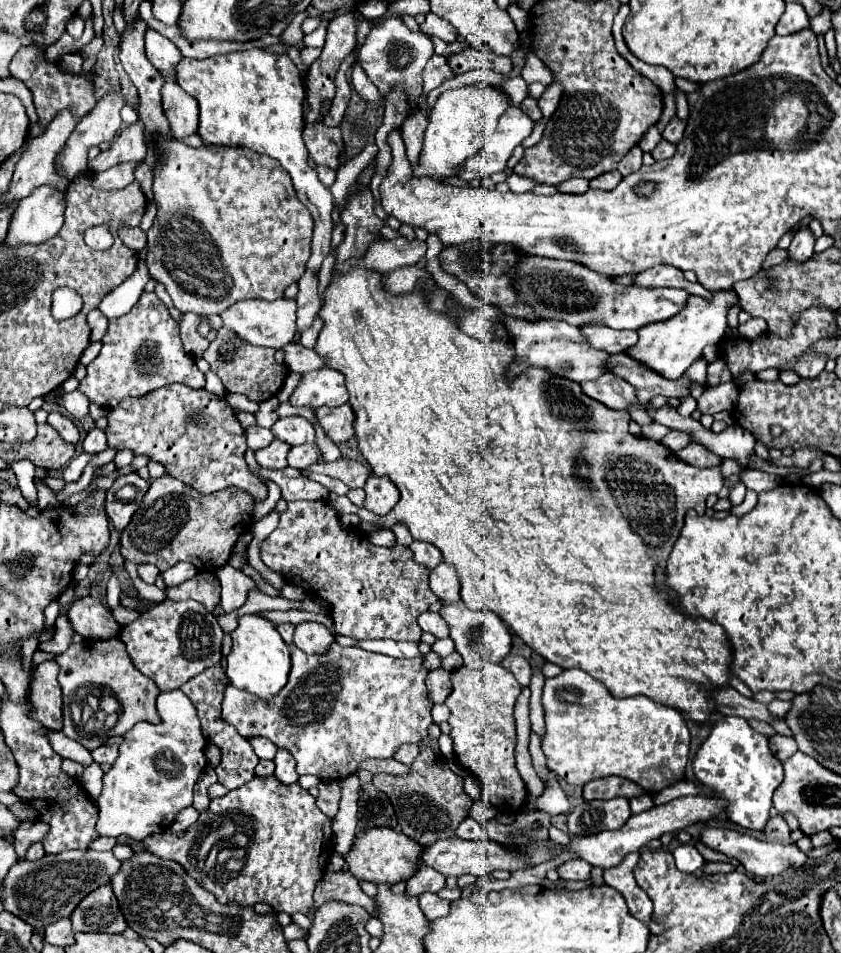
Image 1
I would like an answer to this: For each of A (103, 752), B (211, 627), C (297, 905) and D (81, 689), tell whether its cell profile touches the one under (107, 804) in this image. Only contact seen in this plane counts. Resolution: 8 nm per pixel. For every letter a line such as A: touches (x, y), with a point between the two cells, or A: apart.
A: touches (117, 756)
B: touches (170, 690)
C: touches (152, 834)
D: touches (148, 721)

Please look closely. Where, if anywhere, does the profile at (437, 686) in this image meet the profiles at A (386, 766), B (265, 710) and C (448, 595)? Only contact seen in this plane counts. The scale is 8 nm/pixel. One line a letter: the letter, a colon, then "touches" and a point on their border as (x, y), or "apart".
A: apart
B: touches (428, 689)
C: apart

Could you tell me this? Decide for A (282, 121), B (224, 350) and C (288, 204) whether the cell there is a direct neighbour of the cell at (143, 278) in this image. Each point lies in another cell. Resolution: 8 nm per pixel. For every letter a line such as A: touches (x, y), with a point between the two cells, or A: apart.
A: apart
B: apart
C: touches (148, 269)

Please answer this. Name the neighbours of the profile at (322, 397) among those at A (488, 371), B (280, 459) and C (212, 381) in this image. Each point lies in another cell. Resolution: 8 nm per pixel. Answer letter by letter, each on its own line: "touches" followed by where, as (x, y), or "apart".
A: touches (343, 379)
B: apart
C: apart

